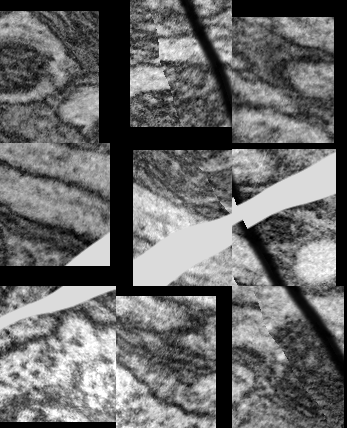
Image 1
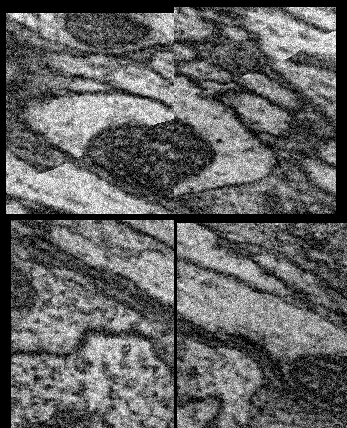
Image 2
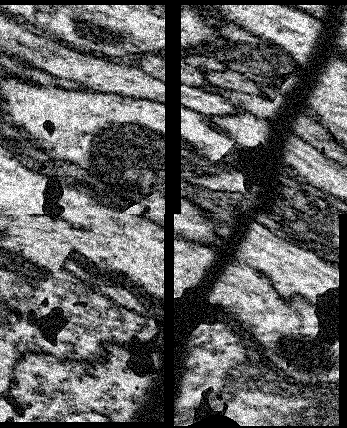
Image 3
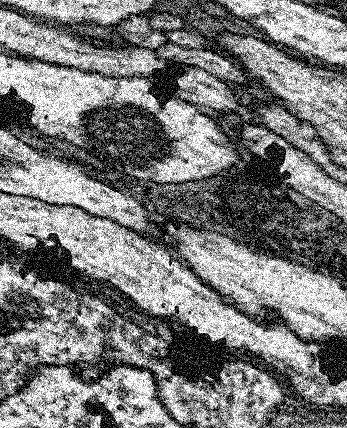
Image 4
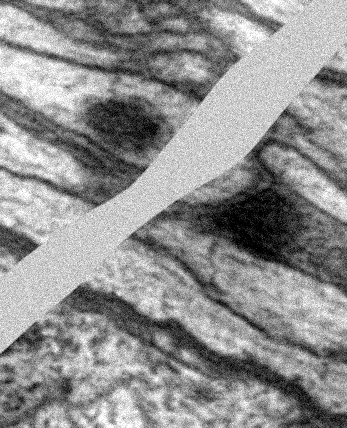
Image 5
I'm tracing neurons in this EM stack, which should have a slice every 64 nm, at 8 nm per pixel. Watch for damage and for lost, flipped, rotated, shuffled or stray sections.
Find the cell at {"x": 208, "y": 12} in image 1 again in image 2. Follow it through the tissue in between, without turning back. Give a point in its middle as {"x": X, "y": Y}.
{"x": 179, "y": 51}

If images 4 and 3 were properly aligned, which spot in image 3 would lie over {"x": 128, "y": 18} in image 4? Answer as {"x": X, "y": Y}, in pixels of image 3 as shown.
{"x": 134, "y": 51}

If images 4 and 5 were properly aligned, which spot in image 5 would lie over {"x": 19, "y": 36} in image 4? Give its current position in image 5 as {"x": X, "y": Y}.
{"x": 18, "y": 28}

